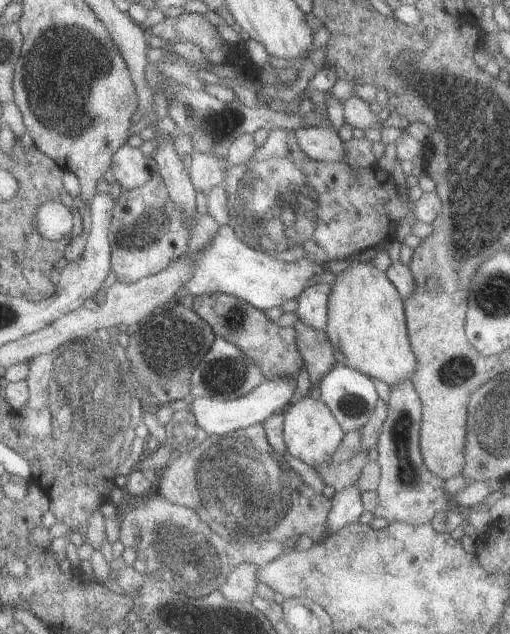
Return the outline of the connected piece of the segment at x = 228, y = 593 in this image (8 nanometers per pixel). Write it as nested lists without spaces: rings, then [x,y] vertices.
[[[241,562],[229,571],[225,582],[217,588],[219,594],[229,602],[248,602],[257,584],[257,566]]]

